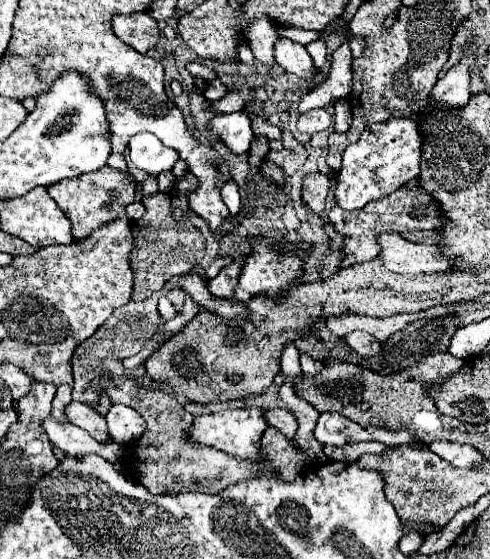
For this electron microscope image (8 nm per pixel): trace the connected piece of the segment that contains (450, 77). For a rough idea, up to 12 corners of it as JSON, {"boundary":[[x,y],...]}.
{"boundary":[[474,48],[434,84],[436,108],[464,108]]}

